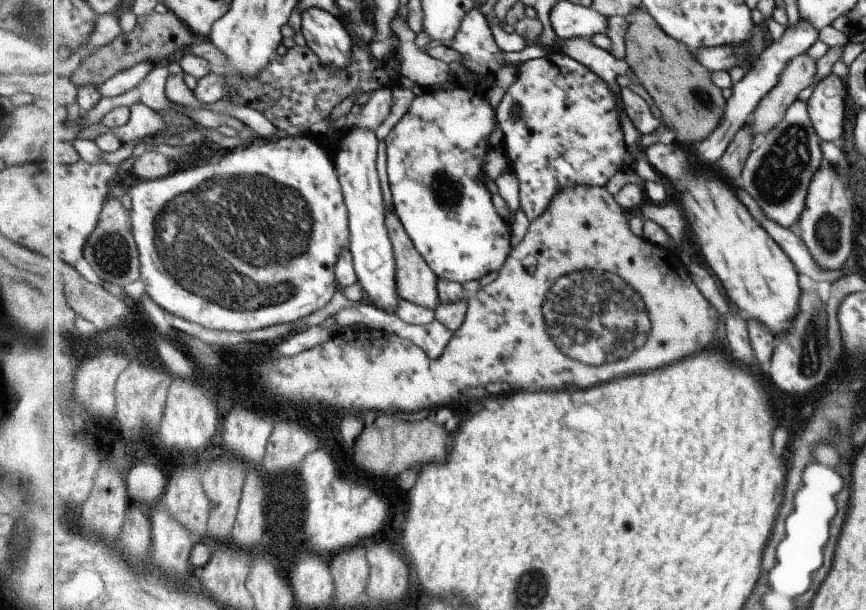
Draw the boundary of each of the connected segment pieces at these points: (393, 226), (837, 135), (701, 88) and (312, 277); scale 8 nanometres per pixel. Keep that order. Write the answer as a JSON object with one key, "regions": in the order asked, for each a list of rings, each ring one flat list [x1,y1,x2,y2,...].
{"regions":[[[393,207,391,210,387,208,386,211,387,230,390,233,391,242,394,243,395,258,398,262,399,294,402,295,402,299,436,310,439,304,442,303,438,291,438,275,435,274,426,258,423,258,423,255,417,250,410,234,407,234,406,227,403,226,402,219,399,218,396,208]],[[830,72,815,84,809,102,811,126,820,142,840,142,843,132,843,104,847,96,843,78]],[[644,7,631,12,627,20,626,61,662,113,663,124,676,133,675,142,688,148,709,138,721,124,727,106,722,88,714,82,714,72,699,62,687,44,667,34]],[[314,134,298,137,280,135,274,140,253,142,249,147,230,151,219,162,213,162,213,164,191,167,157,180,137,179,125,192,127,197,130,197,132,205,135,242,139,247,142,263,140,280,146,286,145,291,148,296,169,314,213,330,253,332,253,330,296,323,298,320,305,319,325,308,339,290,336,264,343,250,350,243,350,222,338,166,335,166,332,154,326,154,321,148,319,138]]]}

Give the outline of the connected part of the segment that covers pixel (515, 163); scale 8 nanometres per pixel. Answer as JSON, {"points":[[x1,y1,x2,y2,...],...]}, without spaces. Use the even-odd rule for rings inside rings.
{"points":[[568,54,524,60,519,66,517,82,506,91,497,107,497,115,504,134,503,149,520,182,520,208,530,222,539,218,549,208,551,200,567,186,606,186,626,166,623,158,629,151,613,92,599,74],[510,108,519,108,519,114,513,116]]}

